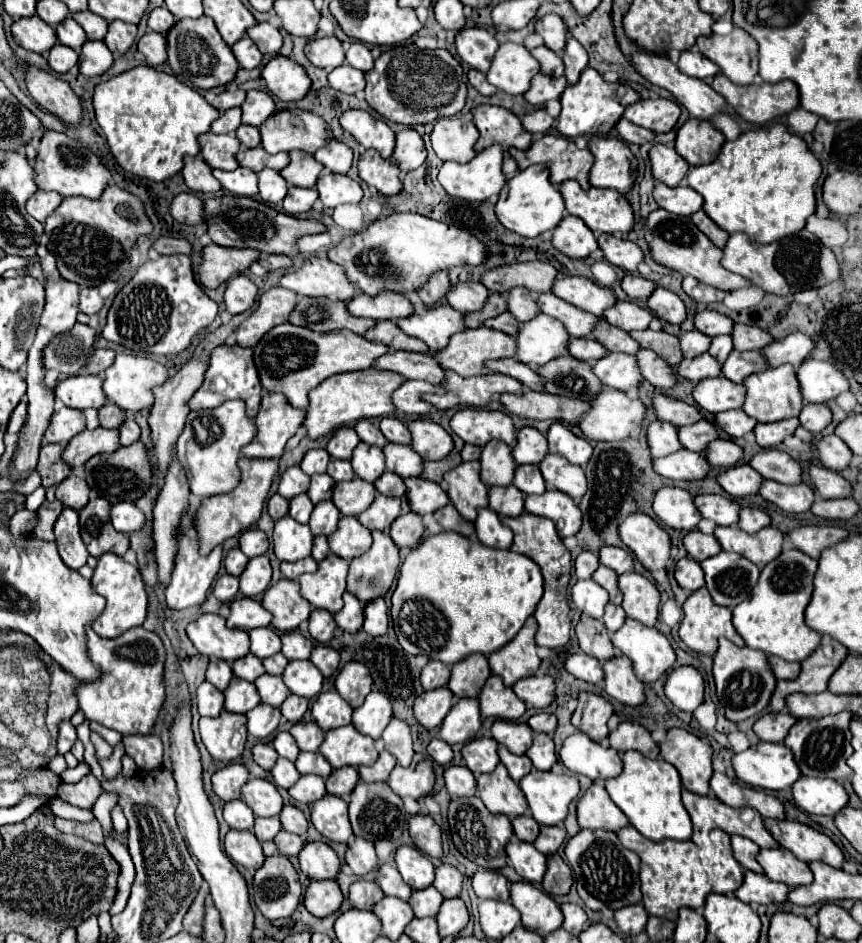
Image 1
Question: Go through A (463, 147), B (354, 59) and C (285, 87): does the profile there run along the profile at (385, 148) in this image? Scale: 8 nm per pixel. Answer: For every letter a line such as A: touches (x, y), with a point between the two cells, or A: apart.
A: apart
B: apart
C: apart

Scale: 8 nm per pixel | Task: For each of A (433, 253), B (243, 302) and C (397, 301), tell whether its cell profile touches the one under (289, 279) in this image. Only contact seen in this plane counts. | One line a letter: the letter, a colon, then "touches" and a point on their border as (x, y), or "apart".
A: touches (344, 272)
B: apart
C: touches (354, 297)

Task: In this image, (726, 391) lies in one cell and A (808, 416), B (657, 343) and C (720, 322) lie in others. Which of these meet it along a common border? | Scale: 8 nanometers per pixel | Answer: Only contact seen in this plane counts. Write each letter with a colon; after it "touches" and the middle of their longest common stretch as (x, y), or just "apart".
A: apart
B: apart
C: apart

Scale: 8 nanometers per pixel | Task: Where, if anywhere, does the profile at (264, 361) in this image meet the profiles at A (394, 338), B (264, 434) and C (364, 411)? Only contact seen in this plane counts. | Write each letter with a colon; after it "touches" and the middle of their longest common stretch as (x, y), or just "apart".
A: touches (377, 342)
B: touches (287, 399)
C: touches (331, 376)

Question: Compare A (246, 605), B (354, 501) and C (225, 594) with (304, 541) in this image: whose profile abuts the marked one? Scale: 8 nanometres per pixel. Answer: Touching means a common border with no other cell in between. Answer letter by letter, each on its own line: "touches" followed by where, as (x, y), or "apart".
A: apart
B: apart
C: apart

